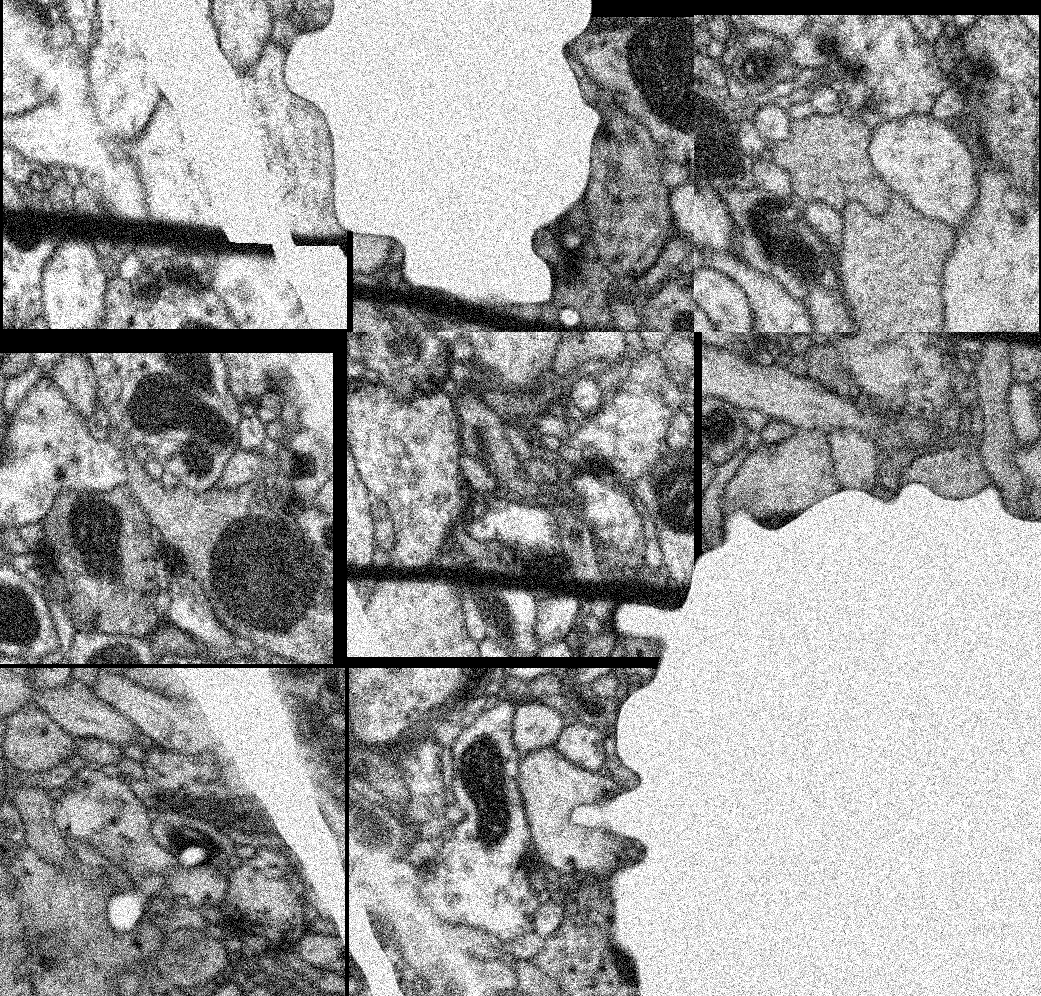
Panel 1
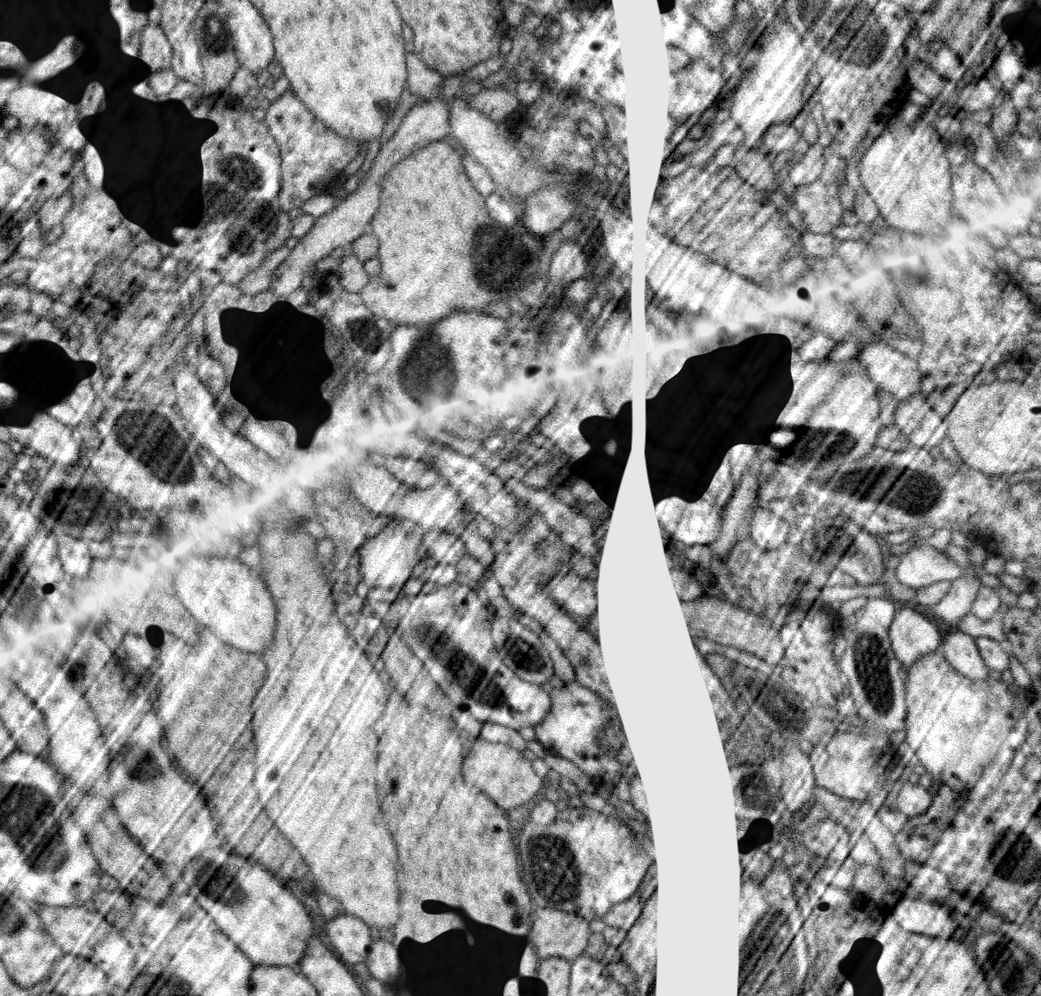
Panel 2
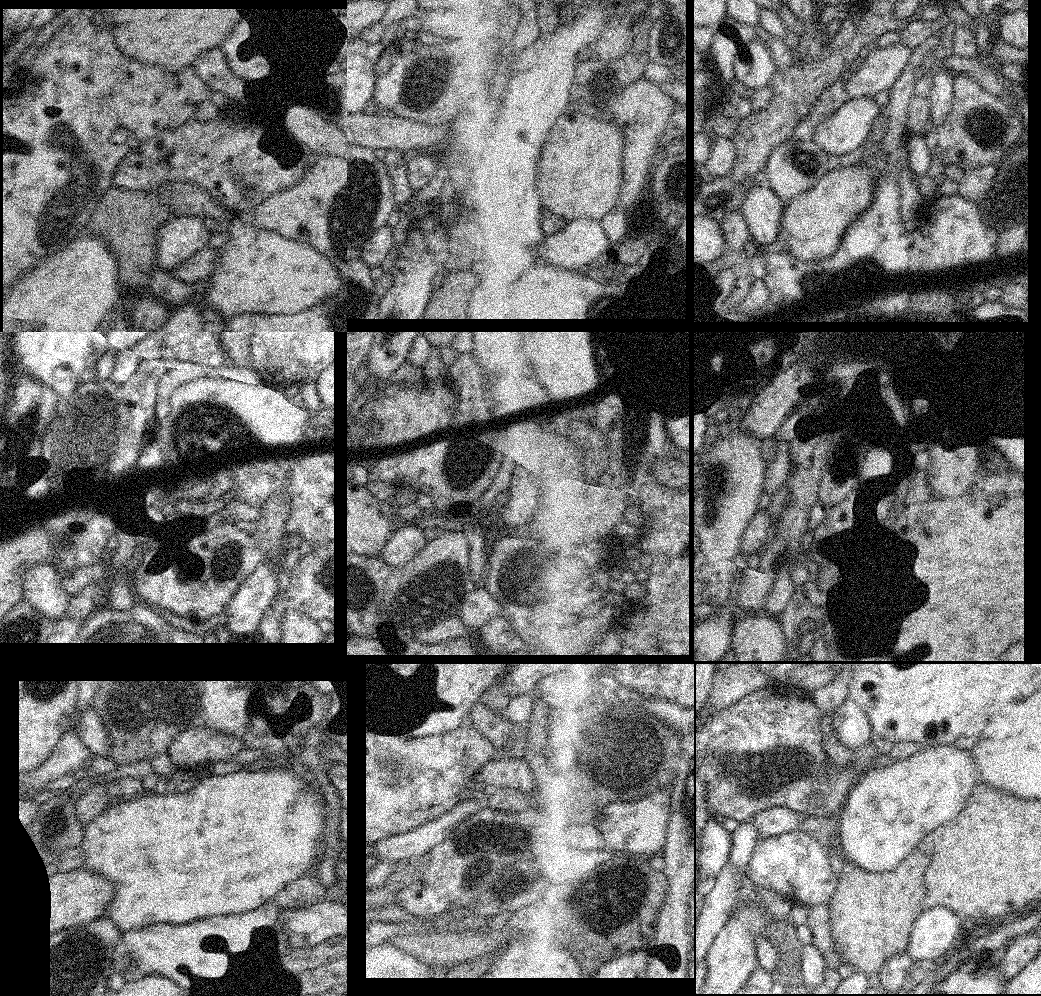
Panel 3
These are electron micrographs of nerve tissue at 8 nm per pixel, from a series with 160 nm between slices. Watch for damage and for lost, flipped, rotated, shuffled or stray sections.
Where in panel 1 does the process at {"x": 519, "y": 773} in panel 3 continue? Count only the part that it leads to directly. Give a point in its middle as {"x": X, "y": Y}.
{"x": 243, "y": 466}

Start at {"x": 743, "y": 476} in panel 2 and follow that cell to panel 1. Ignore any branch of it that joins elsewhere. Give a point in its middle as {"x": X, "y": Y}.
{"x": 710, "y": 516}

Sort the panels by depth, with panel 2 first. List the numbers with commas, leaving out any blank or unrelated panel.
2, 1, 3

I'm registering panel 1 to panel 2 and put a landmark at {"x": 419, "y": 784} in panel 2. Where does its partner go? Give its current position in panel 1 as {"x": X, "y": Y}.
{"x": 74, "y": 974}

